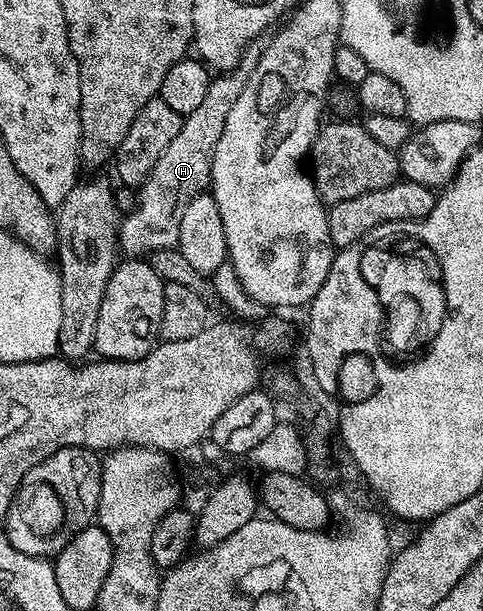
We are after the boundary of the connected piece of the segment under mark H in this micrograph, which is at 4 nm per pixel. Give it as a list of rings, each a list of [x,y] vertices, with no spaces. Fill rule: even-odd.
[[[239,66],[211,79],[208,94],[204,94],[204,102],[200,102],[192,114],[185,116],[180,134],[172,138],[168,150],[160,154],[160,162],[156,162],[152,174],[148,174],[141,184],[137,193],[137,211],[131,212],[121,221],[118,242],[123,253],[140,258],[150,252],[177,245],[184,206],[209,189],[216,142],[220,142],[220,134],[224,134],[224,122],[228,122],[228,114],[236,98],[240,98],[240,90],[244,90],[249,77],[250,68]]]

